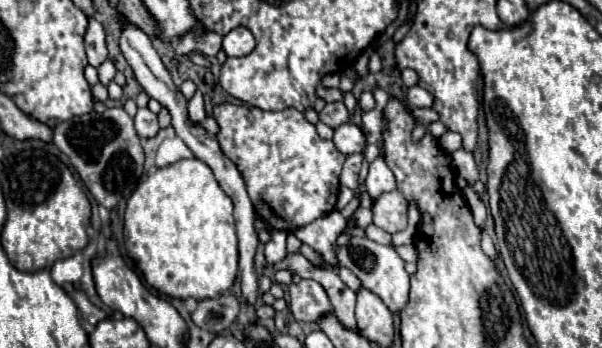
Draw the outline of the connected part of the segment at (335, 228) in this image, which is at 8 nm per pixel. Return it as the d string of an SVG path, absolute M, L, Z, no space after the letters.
M334 210L332 214L320 218L320 220L314 220L312 224L306 224L306 226L300 226L296 228L292 234L312 246L314 250L318 250L324 258L326 264L336 264L336 254L334 254L334 240L344 232L346 228L346 218Z

